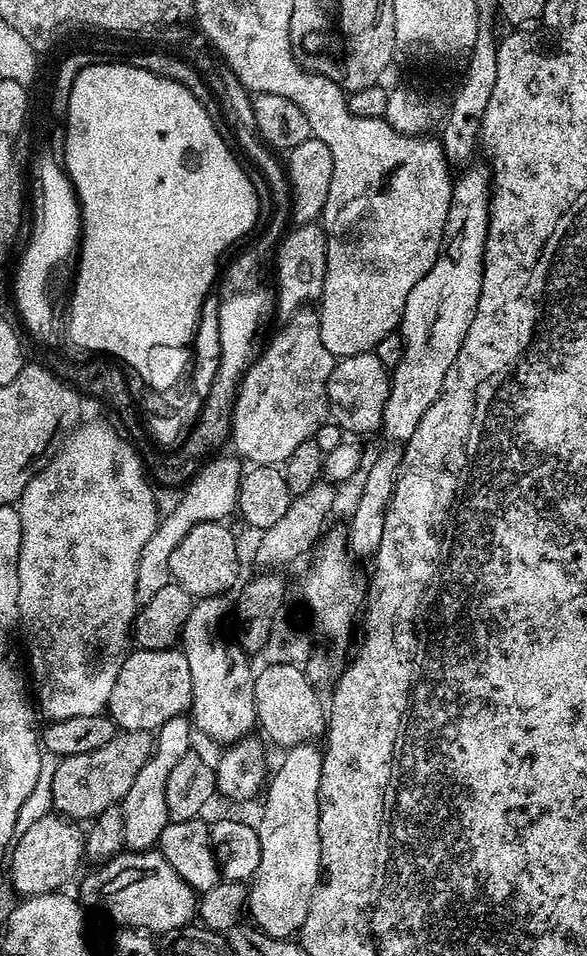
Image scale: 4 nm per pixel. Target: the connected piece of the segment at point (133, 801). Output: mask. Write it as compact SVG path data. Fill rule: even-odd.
M187 715L170 718L170 722L156 729L150 758L146 766L138 770L138 778L134 778L130 790L126 790L118 805L124 819L125 849L143 852L159 845L162 830L170 823L166 810L166 782L170 779L170 770L178 766L178 758L185 756L193 747L192 736L194 737L194 728Z

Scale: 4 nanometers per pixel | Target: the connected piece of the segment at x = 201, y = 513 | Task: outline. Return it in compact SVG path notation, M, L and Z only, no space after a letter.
M229 455L230 457L223 456L209 459L200 471L188 481L186 487L179 493L181 496L176 508L170 509L168 516L166 512L163 519L157 524L154 534L147 540L146 547L142 549L142 554L138 557L136 598L140 604L150 602L150 598L154 598L154 594L159 594L165 586L173 583L170 554L174 554L174 550L178 550L178 542L182 542L182 538L186 538L186 534L190 534L190 530L194 530L194 526L206 522L227 521L229 519L227 516L231 512L233 515L237 511L236 499L240 489L242 464L239 459L233 458L231 455Z

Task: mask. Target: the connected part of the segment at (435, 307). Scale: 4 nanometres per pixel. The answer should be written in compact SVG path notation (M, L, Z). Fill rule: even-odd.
M487 167L463 169L461 176L455 177L450 198L450 210L444 227L444 244L440 248L434 266L430 266L428 273L410 290L406 298L404 313L400 319L398 329L400 337L404 339L402 362L391 369L391 384L389 398L382 414L382 432L389 436L389 441L406 442L418 430L418 422L422 422L422 414L430 410L430 406L438 398L442 390L442 382L446 374L454 366L458 358L458 350L462 350L462 342L470 330L470 322L474 322L474 314L478 310L478 298L482 290L484 277L484 248L488 245L488 213L490 211L490 172Z

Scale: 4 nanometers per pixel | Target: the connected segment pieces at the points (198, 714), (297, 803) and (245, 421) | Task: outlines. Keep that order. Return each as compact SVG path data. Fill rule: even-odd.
M205 596L203 598L197 599L192 605L190 610L190 618L186 618L186 626L182 631L180 631L180 638L178 641L179 647L184 653L186 662L190 662L190 682L192 683L192 706L190 709L191 719L194 721L194 728L197 733L200 732L204 736L209 736L214 743L220 744L219 746L227 746L236 743L236 741L241 740L242 737L249 735L257 727L256 722L256 707L254 706L254 682L256 677L254 675L254 668L248 665L248 660L250 660L249 653L244 652L240 645L233 642L231 639L228 640L224 637L224 619L229 619L230 616L230 604L224 596Z
M315 743L299 744L283 753L284 761L276 773L271 773L263 793L264 809L260 821L254 827L258 842L262 846L262 858L258 858L258 870L252 876L248 888L247 911L253 916L255 927L279 940L295 937L303 929L306 916L312 905L312 895L320 884L320 835L318 834L318 814L320 813L320 783L322 782L323 751Z
M305 306L287 317L284 329L276 337L267 341L260 356L250 366L250 370L240 383L240 393L236 395L236 405L232 415L231 447L236 447L235 455L249 465L283 465L294 454L302 442L313 439L320 425L328 416L328 379L332 373L334 358L326 346L322 346L320 314L315 307Z

